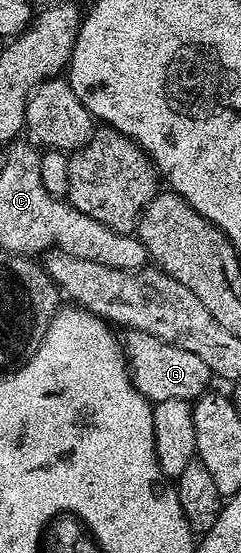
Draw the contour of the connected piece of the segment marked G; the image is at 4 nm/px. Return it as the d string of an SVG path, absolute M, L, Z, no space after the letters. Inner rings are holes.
M127 331L124 336L124 351L126 362L130 369L130 381L136 390L154 404L167 401L170 398L184 399L193 402L199 396L205 396L211 391L212 373L208 362L196 358L188 350L169 345L152 334L137 331Z

